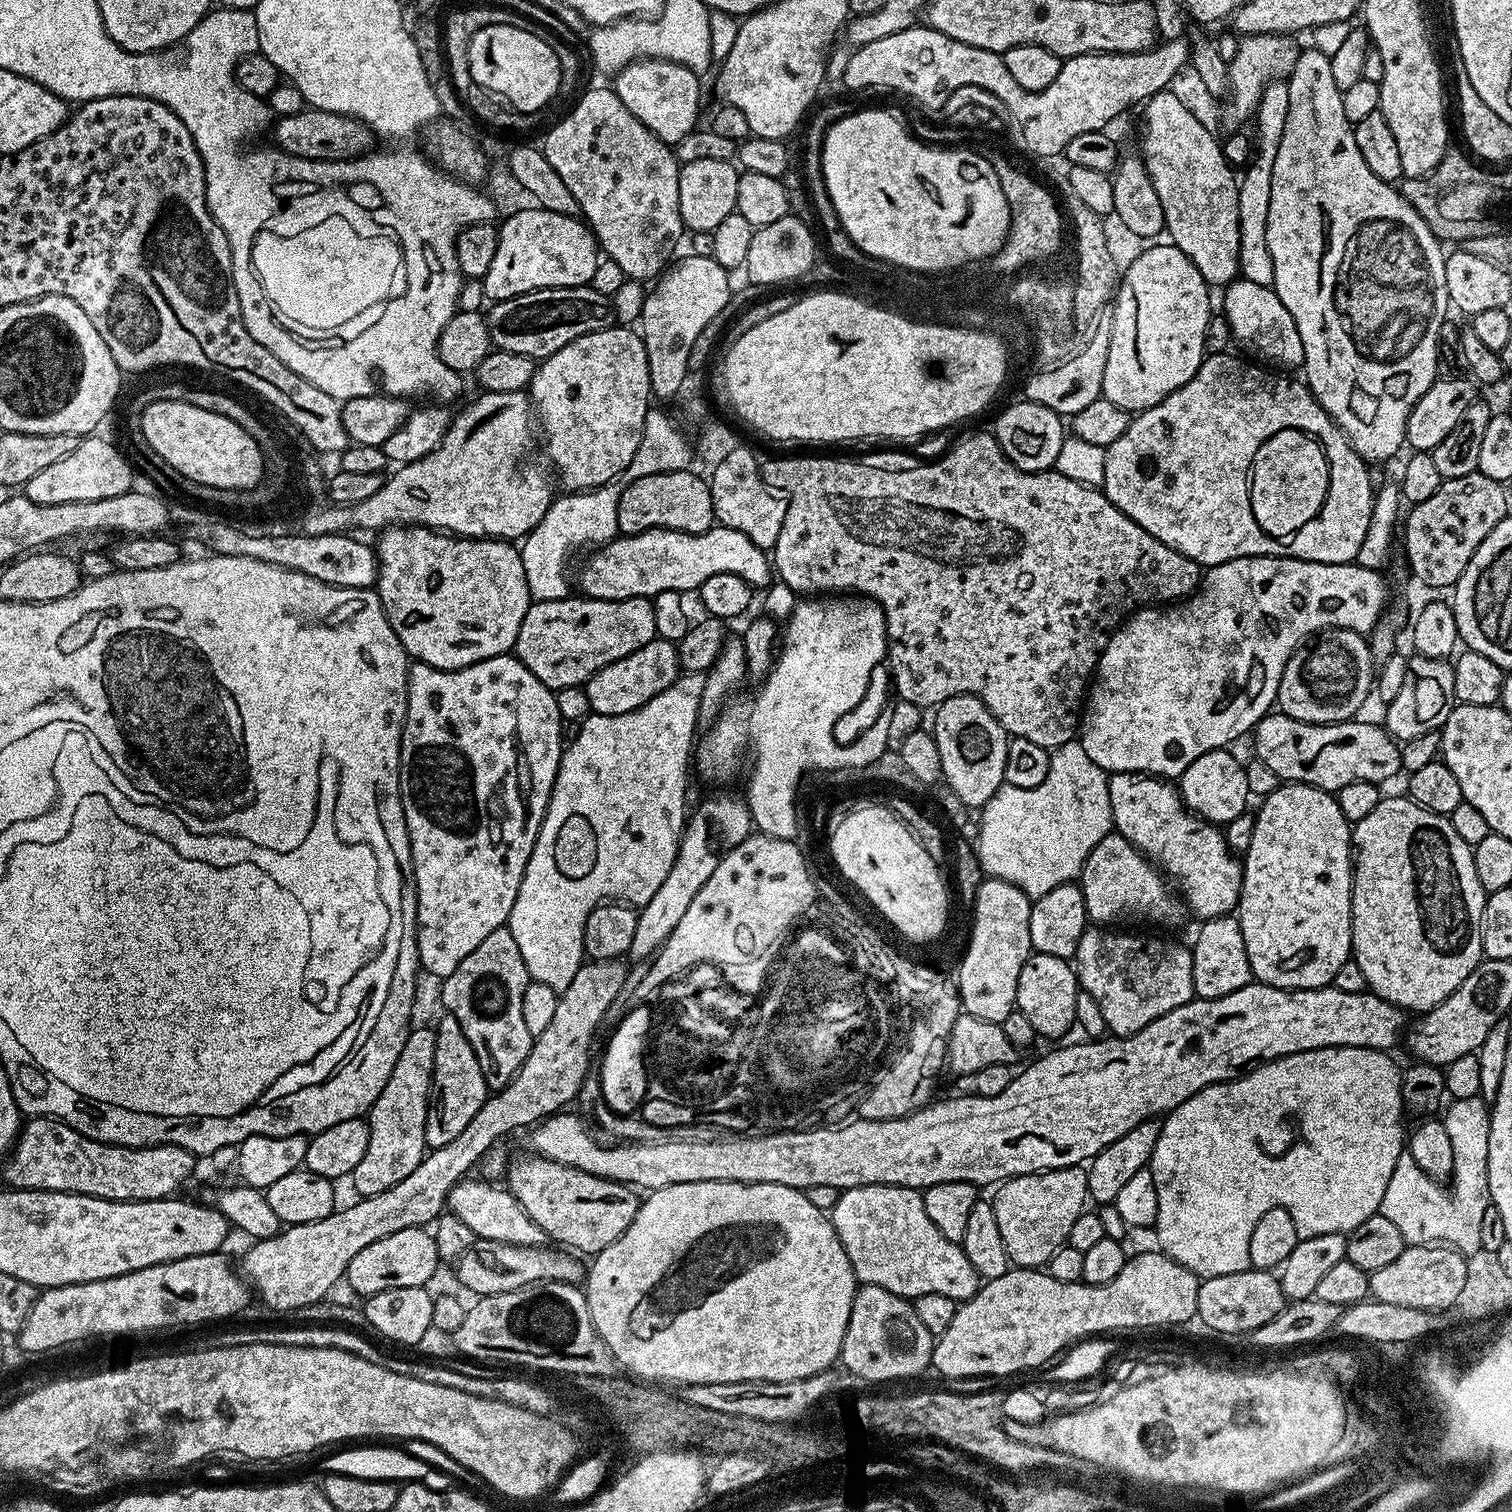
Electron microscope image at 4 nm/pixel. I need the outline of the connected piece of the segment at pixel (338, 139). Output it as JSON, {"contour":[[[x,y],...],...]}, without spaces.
{"contour":[[[305,107],[293,116],[282,116],[275,121],[275,147],[291,156],[307,160],[355,160],[373,151],[374,133],[363,120],[354,116],[343,116],[321,108]]]}

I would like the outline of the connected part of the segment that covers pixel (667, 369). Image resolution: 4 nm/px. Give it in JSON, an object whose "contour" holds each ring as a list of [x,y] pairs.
{"contour":[[[711,255],[685,256],[685,260],[677,259],[651,285],[638,321],[638,331],[644,338],[648,355],[652,396],[660,400],[675,401],[679,397],[680,389],[690,376],[688,359],[694,340],[728,304],[734,291],[733,285],[728,285],[729,269],[723,268]]]}

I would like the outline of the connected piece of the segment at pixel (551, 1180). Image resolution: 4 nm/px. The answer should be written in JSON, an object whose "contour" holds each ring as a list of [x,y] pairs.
{"contour":[[[527,1155],[507,1165],[506,1187],[549,1241],[580,1254],[595,1254],[610,1246],[610,1242],[617,1240],[630,1222],[634,1222],[641,1197],[629,1185],[547,1160],[544,1156]]]}

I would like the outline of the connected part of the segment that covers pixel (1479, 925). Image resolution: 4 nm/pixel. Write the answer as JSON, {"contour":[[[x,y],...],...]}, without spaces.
{"contour":[[[1404,794],[1401,796],[1385,795],[1378,802],[1378,806],[1374,806],[1374,811],[1366,814],[1366,818],[1362,818],[1352,828],[1352,843],[1354,845],[1354,867],[1352,869],[1351,959],[1356,960],[1358,966],[1362,966],[1362,974],[1366,974],[1368,988],[1378,998],[1390,1002],[1395,1008],[1407,1010],[1409,1013],[1411,1013],[1410,1011],[1416,1012],[1412,1014],[1426,1013],[1434,1006],[1441,1004],[1446,998],[1450,998],[1450,994],[1454,994],[1454,990],[1458,990],[1458,986],[1462,986],[1462,982],[1466,982],[1466,978],[1470,978],[1470,974],[1480,964],[1480,961],[1485,959],[1482,934],[1484,933],[1486,893],[1478,882],[1478,874],[1474,874],[1473,845],[1462,842],[1462,838],[1458,838],[1449,817],[1439,816],[1418,806]]]}

